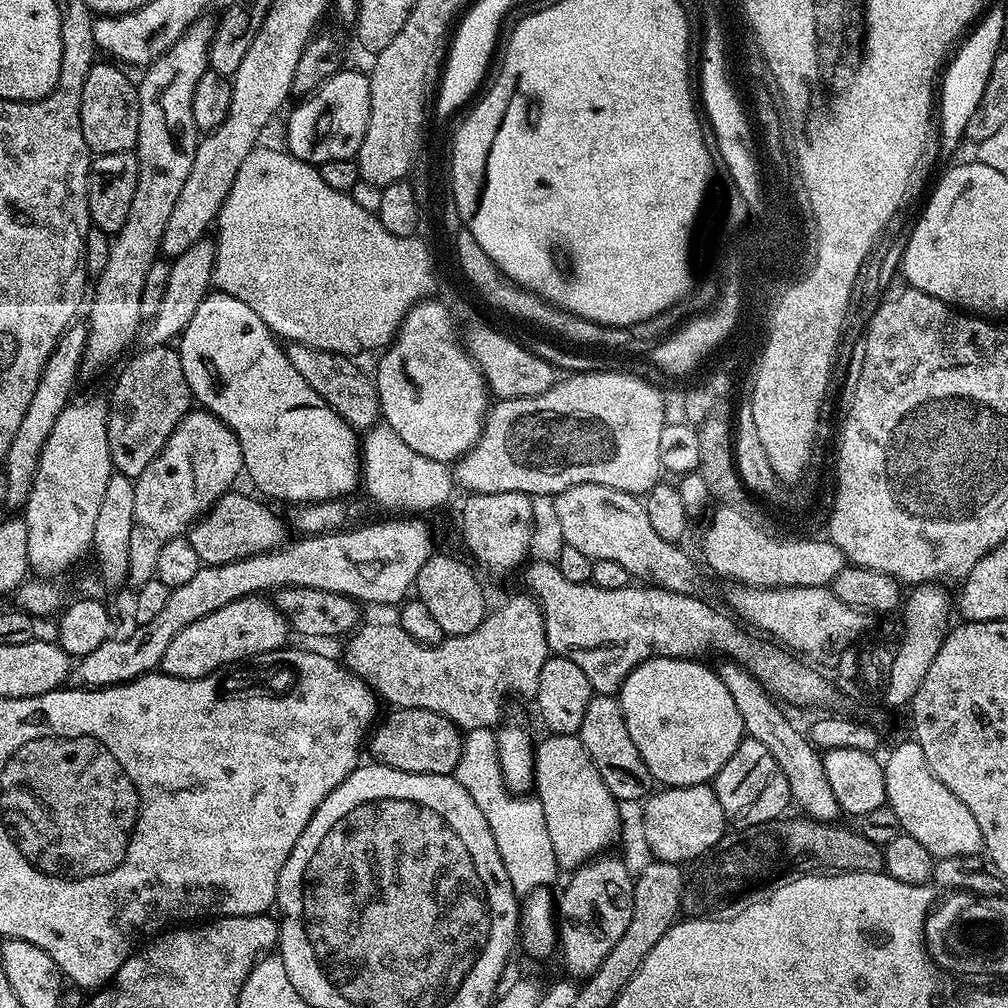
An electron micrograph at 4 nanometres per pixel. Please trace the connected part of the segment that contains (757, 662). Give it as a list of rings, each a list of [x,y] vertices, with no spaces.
[[[535,559],[523,569],[523,572],[524,580],[528,583],[527,591],[535,596],[544,615],[549,653],[574,662],[574,666],[578,666],[578,670],[586,674],[593,693],[616,696],[630,670],[634,670],[639,664],[655,656],[669,656],[683,660],[700,658],[703,657],[704,650],[709,647],[722,652],[723,657],[735,660],[737,664],[743,664],[759,684],[764,685],[777,701],[785,705],[793,704],[796,708],[808,708],[811,704],[828,704],[832,700],[832,688],[822,673],[815,672],[808,664],[803,664],[800,661],[803,659],[797,658],[791,651],[767,639],[755,640],[754,637],[740,632],[741,625],[727,611],[724,613],[711,608],[697,595],[686,596],[651,586],[636,586],[640,588],[629,586],[618,590],[606,590],[597,588],[591,582],[586,584],[566,582],[566,578],[562,578],[562,570],[558,570],[555,563]]]

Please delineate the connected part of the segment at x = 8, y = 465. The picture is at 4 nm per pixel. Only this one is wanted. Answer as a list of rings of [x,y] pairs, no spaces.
[[[87,323],[71,324],[62,334],[62,338],[58,338],[58,346],[54,346],[54,354],[50,354],[42,370],[38,390],[34,390],[34,398],[30,401],[30,410],[26,410],[26,418],[22,418],[22,426],[18,426],[18,434],[14,434],[14,442],[10,442],[10,450],[2,461],[2,472],[9,483],[6,497],[6,505],[9,509],[20,510],[28,503],[38,462],[46,446],[46,438],[50,438],[50,430],[54,430],[54,422],[58,414],[62,414],[64,407],[73,399],[72,387],[80,376],[80,363],[82,354],[86,350],[87,337]]]

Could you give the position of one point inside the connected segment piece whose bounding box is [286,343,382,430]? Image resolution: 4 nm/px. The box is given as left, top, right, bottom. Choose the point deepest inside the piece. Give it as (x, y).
(337, 379)

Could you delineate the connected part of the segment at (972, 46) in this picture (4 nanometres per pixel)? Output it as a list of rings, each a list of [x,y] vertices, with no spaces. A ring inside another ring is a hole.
[[[998,2],[981,15],[975,26],[957,47],[957,54],[951,57],[943,71],[938,92],[938,128],[940,124],[940,150],[948,156],[958,146],[960,140],[965,137],[966,123],[970,120],[982,94],[985,93],[986,82],[989,81],[990,70],[993,69],[994,58],[1003,45],[1004,30],[1006,28],[1006,10],[1002,3]]]

